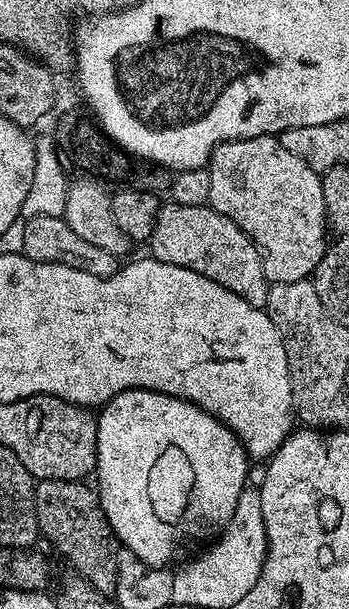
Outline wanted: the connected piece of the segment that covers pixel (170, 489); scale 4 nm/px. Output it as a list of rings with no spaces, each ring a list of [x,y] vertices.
[[[140,387],[111,397],[111,401],[100,408],[97,415],[97,469],[95,472],[97,483],[95,482],[95,490],[98,497],[101,498],[103,513],[111,525],[114,535],[117,536],[118,544],[124,550],[135,553],[135,557],[139,557],[139,561],[152,567],[168,568],[173,565],[169,563],[178,562],[177,564],[180,564],[186,556],[198,550],[197,543],[206,542],[205,544],[208,544],[210,541],[216,540],[217,536],[225,530],[227,521],[231,521],[231,513],[235,513],[235,504],[239,502],[239,493],[247,490],[245,478],[249,475],[249,466],[251,466],[251,460],[246,455],[245,447],[237,438],[236,433],[227,425],[220,423],[211,413],[199,409],[194,403],[187,402],[186,399],[171,397],[167,393],[158,391],[148,391]]]

